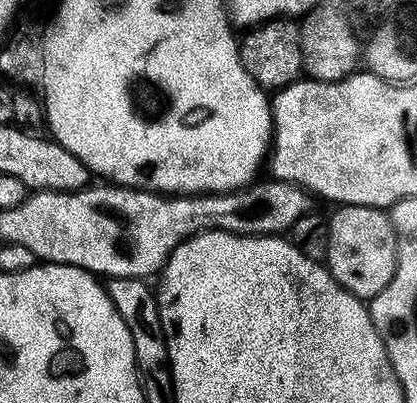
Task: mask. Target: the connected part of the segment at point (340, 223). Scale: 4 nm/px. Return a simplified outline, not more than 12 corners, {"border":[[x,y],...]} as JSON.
{"border":[[381,209],[329,214],[324,264],[352,295],[372,299],[398,262]]}

